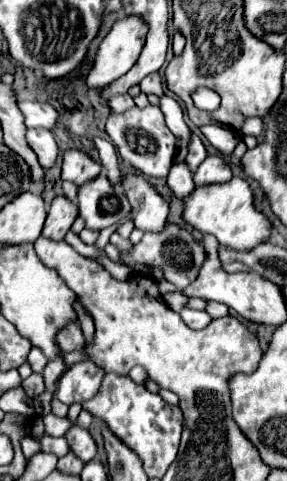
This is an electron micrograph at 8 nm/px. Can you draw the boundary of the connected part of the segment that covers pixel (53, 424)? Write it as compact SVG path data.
M52 413L44 417L44 427L46 427L46 435L52 437L62 437L68 429L70 429L70 421L68 419L56 419Z

